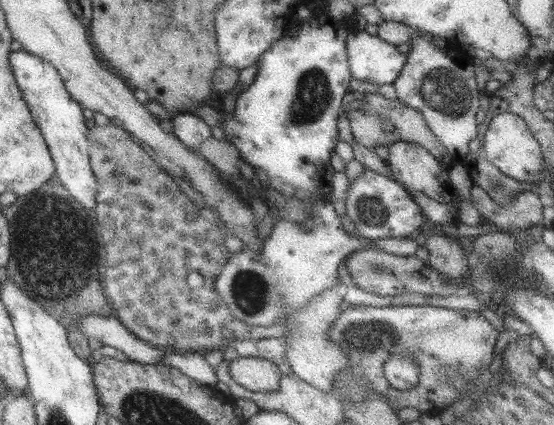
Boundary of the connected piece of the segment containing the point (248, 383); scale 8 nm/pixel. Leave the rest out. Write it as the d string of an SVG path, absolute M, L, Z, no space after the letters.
M239 357L229 364L229 376L247 392L261 393L277 390L280 372L268 360Z

